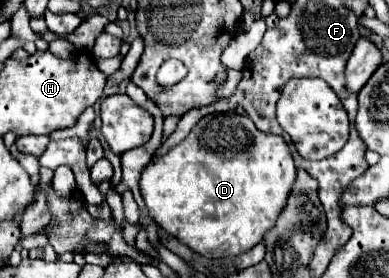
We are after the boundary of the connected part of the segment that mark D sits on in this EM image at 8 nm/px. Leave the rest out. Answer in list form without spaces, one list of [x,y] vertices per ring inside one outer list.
[[[217,113],[203,117],[193,131],[165,155],[149,161],[141,171],[139,187],[151,219],[183,241],[191,251],[207,259],[235,257],[257,245],[275,225],[295,181],[295,165],[289,145],[279,135],[259,131],[247,115]]]

